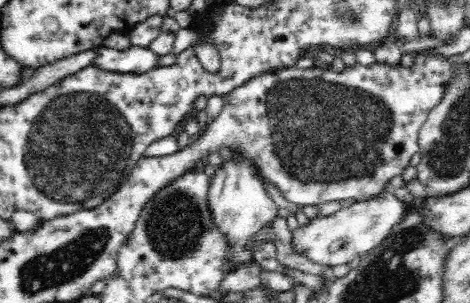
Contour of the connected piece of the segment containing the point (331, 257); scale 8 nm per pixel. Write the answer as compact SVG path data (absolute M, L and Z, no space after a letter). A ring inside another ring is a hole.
M387 189L377 198L356 201L350 207L343 208L331 216L318 215L307 224L299 225L291 232L294 251L301 252L315 264L322 264L328 269L339 264L348 264L357 256L363 256L371 248L379 246L389 236L395 224L404 219L407 209L391 193L391 189Z

